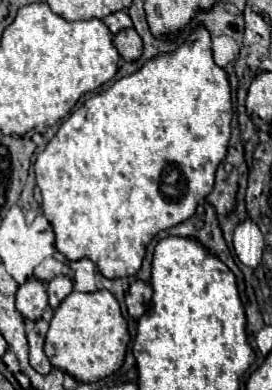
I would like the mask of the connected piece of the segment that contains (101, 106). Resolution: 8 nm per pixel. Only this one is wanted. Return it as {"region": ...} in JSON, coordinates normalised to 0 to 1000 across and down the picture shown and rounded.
{"region":[[[750,64],[706,74],[706,85],[691,90],[691,100],[676,100],[676,110],[625,131],[625,136],[588,136],[574,146],[559,146],[551,156],[537,156],[522,167],[522,177],[507,177],[500,187],[449,197],[434,208],[419,208],[397,228],[338,244],[331,254],[309,259],[309,269],[294,279],[279,279],[213,331],[213,341],[184,356],[184,367],[169,372],[169,382],[132,403],[125,418],[125,444],[132,444],[132,469],[154,490],[154,546],[162,556],[184,567],[199,603],[206,603],[206,638],[250,664],[250,669],[279,669],[301,659],[324,659],[353,674],[353,690],[397,710],[463,710],[463,705],[493,705],[529,664],[529,638],[544,628],[544,618],[596,587],[610,582],[640,582],[684,562],[699,562],[728,531],[728,515],[750,510],[779,479],[787,479],[787,444],[794,428],[816,418],[816,408],[831,403],[831,382],[838,382],[838,362],[846,362],[846,315],[853,315],[853,244],[846,244],[846,208],[838,208],[838,187],[801,172],[779,151],[779,95],[765,85],[765,74]]]}

